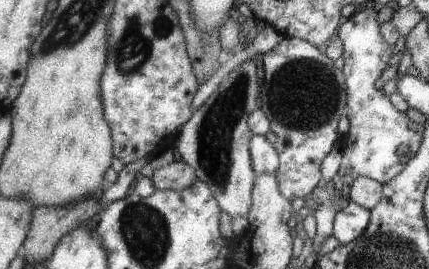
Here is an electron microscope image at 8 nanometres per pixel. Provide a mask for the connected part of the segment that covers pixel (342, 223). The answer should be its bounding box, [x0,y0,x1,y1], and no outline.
[332,201,370,244]

